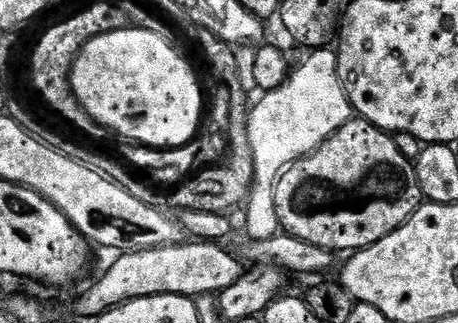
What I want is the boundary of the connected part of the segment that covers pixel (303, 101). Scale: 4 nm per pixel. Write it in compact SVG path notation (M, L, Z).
M311 49L302 63L295 65L290 71L290 77L280 88L265 91L258 103L253 103L249 111L248 136L245 141L252 160L254 161L254 183L250 186L250 195L246 197L244 211L246 210L246 235L249 241L268 240L280 233L278 217L276 216L276 196L274 189L278 183L278 177L286 171L296 160L300 160L305 154L312 153L328 136L332 136L344 124L348 124L352 117L352 107L348 96L344 92L344 84L340 84L338 75L338 56L333 49Z

